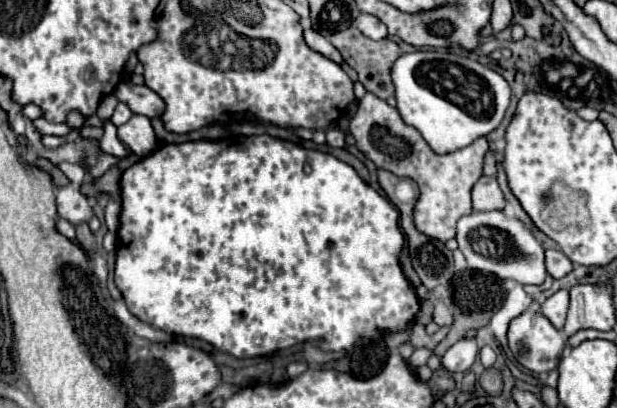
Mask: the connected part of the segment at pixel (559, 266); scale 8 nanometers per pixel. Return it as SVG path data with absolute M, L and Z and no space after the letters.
M546 250L544 264L546 264L546 270L552 278L562 278L572 270L572 262L558 250Z

